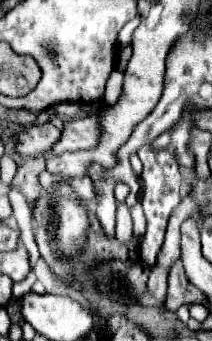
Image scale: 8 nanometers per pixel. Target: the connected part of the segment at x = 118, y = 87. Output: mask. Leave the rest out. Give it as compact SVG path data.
M114 70L112 72L112 76L108 78L108 84L106 84L106 92L104 92L102 104L110 106L110 104L114 104L120 98L120 94L122 94L122 78L124 76L122 76L120 70Z

